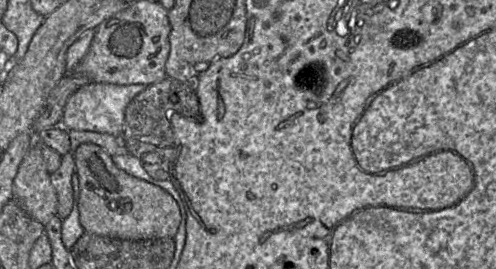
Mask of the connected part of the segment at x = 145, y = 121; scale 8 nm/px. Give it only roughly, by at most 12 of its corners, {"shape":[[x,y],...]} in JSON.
{"shape":[[168,77],[125,109],[122,143],[141,158],[173,147],[170,117],[200,117],[194,82]]}

